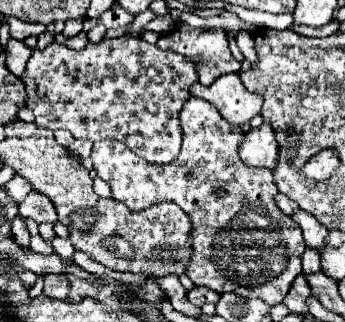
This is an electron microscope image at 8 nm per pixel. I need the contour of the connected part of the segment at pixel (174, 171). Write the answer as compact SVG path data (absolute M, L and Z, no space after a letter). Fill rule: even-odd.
M190 96L180 110L180 126L184 134L182 150L178 154L180 162L174 164L150 164L136 156L126 144L120 140L98 140L92 148L92 162L96 174L110 184L112 198L126 204L128 210L146 210L160 202L176 202L190 218L192 232L192 256L186 266L186 274L194 284L208 286L216 292L236 292L244 298L260 298L266 304L274 306L284 300L294 278L302 272L300 256L306 250L302 228L294 224L290 216L286 216L276 206L278 188L274 184L274 174L268 168L248 168L242 164L238 156L238 148L244 140L244 132L240 126L222 120L218 108L208 100L198 100ZM244 208L252 208L252 216L238 216Z

